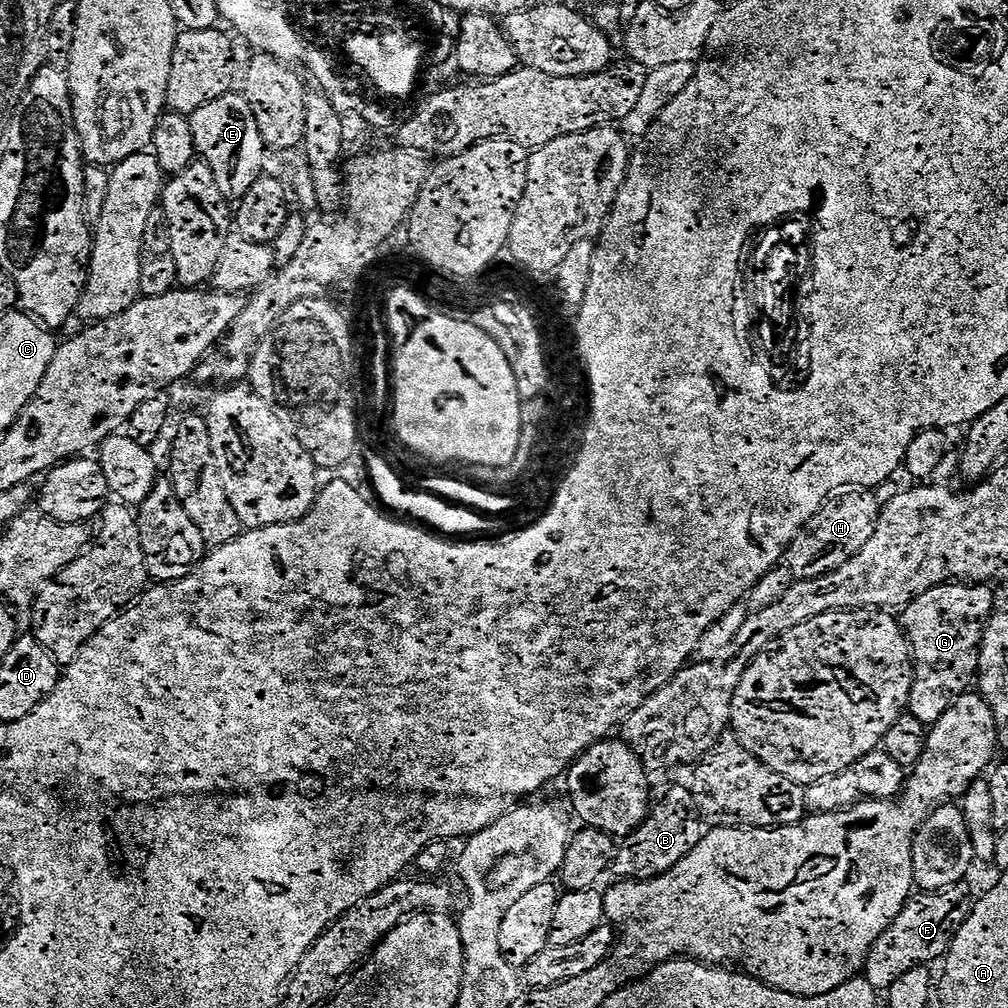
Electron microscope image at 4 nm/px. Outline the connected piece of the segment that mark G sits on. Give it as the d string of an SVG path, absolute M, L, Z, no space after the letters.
M975 582L939 584L903 609L902 627L914 657L914 679L907 711L925 726L936 724L977 679L984 631L997 607L991 590L988 584Z

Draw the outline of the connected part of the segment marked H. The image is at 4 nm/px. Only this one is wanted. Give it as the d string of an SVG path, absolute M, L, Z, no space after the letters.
M844 490L822 505L787 550L786 567L796 575L797 580L818 578L838 570L838 566L850 562L850 558L854 558L854 554L858 554L862 546L874 538L882 511L882 500L876 495L872 490Z

